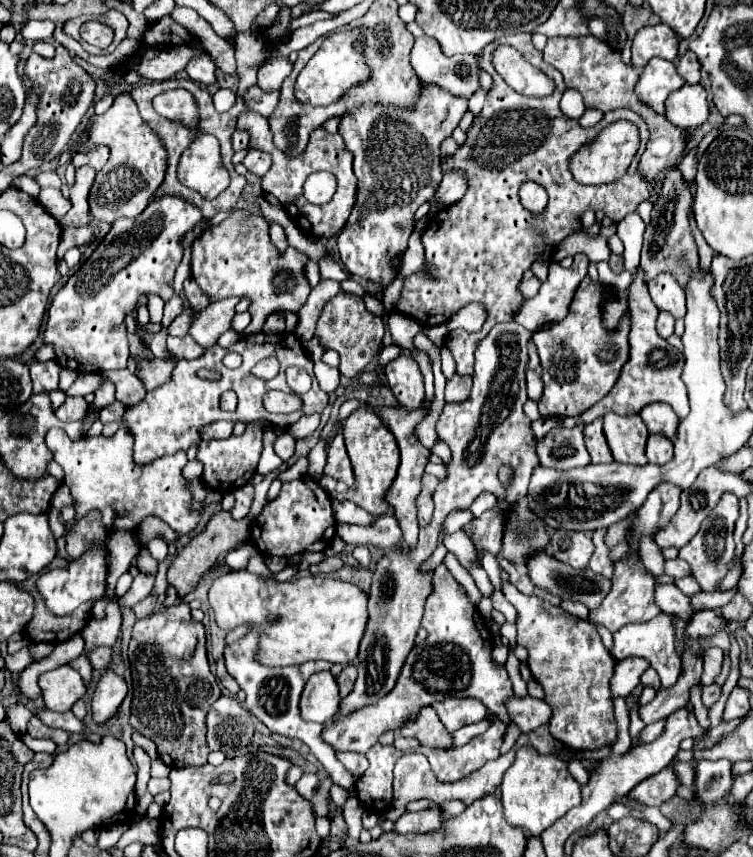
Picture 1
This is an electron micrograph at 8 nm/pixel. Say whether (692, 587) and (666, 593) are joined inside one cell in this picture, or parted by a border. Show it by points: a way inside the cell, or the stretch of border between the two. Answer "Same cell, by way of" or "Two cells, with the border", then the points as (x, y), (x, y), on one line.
Two cells, with the border (675, 584), (684, 594), (687, 594), (691, 597)

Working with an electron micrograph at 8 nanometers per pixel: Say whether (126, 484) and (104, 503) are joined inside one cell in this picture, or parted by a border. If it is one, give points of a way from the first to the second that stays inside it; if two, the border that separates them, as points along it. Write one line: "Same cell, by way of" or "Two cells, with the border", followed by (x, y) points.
Same cell, by way of (114, 493)

